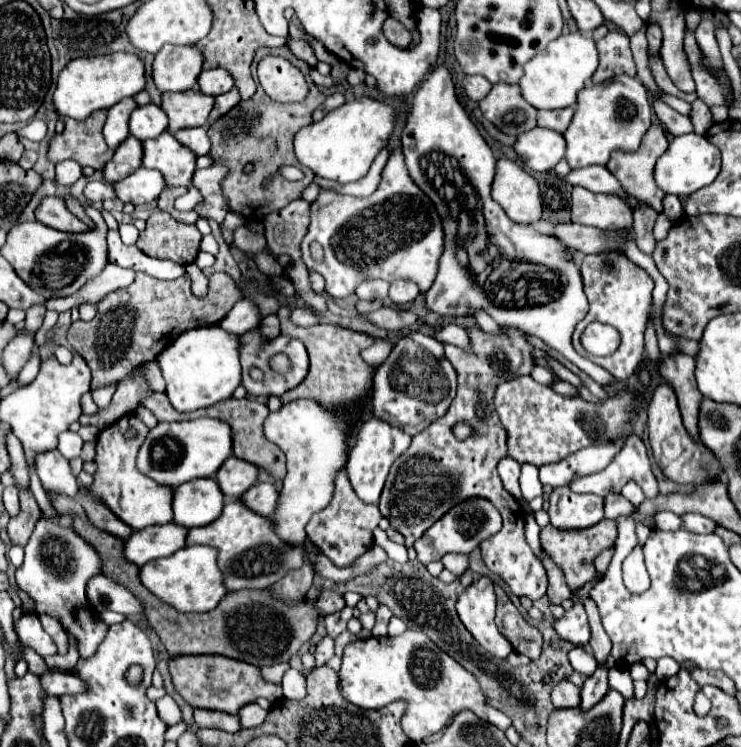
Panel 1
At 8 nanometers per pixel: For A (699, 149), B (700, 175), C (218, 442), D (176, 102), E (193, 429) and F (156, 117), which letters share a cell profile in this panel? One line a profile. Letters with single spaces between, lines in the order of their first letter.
A B
C E
D
F

